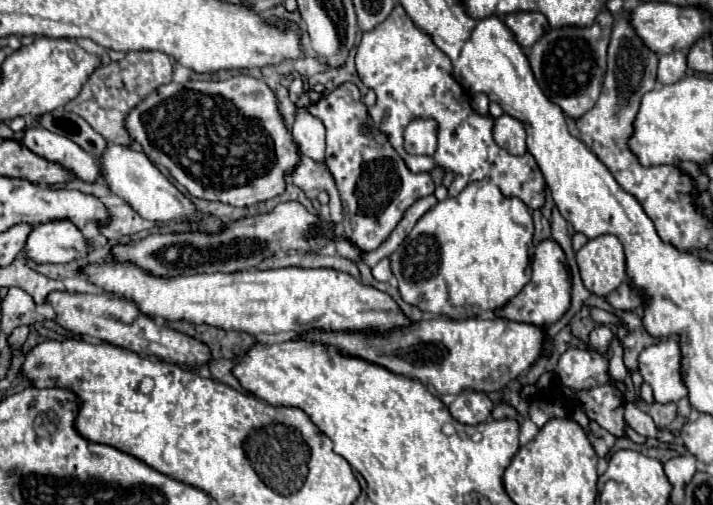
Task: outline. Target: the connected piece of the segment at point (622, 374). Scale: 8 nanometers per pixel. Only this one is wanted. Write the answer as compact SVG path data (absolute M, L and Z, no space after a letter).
M613 338L610 344L612 356L609 360L609 375L615 381L624 381L627 375L627 369L623 362L623 350L618 350L618 340Z

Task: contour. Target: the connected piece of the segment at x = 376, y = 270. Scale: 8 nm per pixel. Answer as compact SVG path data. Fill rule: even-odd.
M382 258L374 268L372 268L372 274L376 280L380 282L388 282L392 278L392 270L390 270L390 258Z

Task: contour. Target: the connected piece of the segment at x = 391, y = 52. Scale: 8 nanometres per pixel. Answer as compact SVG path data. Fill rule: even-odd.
M396 6L386 22L378 24L374 30L364 32L358 54L356 70L360 80L372 88L378 96L376 106L368 108L378 130L390 136L392 146L404 158L412 172L428 172L434 166L444 166L456 174L448 188L448 196L456 196L470 182L492 178L504 196L518 196L528 208L536 210L544 204L544 178L536 170L532 154L512 156L500 148L492 138L492 116L480 116L472 110L470 100L460 92L460 84L452 76L450 58L442 54L430 36L414 26L402 6ZM416 116L434 118L440 126L438 148L434 156L414 156L404 150L404 126Z

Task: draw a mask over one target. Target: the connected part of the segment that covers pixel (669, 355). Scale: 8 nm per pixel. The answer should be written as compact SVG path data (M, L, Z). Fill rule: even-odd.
M676 338L662 340L654 346L648 346L638 358L642 378L652 386L654 396L660 396L660 404L678 402L688 394L686 382L680 372L682 352Z

